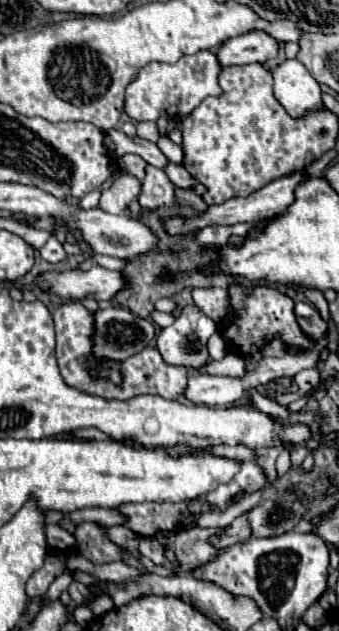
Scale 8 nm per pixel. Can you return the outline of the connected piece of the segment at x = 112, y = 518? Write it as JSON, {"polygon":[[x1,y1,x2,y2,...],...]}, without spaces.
{"polygon":[[88,509,88,511,74,511,70,513,72,523,80,523,80,519,92,519,104,525,122,525,128,521,128,517,120,511,100,511,100,509]]}

